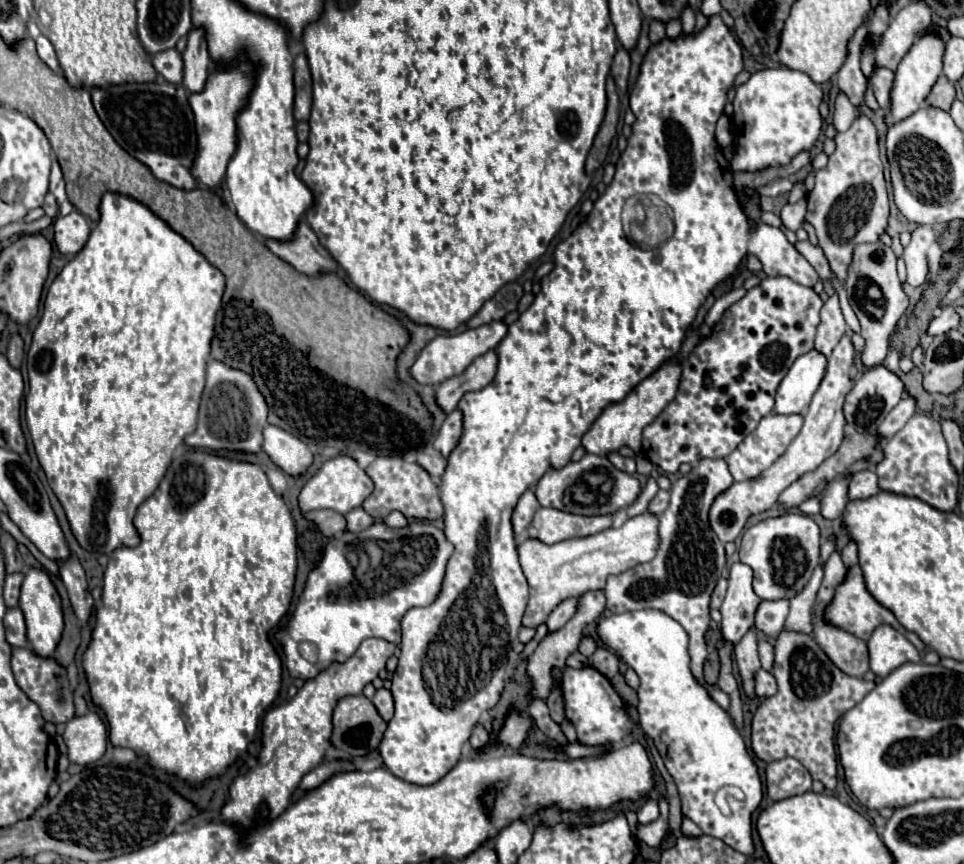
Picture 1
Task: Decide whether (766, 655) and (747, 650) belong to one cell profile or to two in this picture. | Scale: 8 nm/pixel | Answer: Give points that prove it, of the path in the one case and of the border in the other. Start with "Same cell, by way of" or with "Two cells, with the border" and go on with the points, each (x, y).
Two cells, with the border (760, 637), (758, 640), (758, 652), (762, 668)

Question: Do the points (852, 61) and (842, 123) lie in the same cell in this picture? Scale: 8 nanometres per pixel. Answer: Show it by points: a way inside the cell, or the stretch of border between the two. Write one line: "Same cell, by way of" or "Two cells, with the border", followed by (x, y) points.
Two cells, with the border (840, 91), (843, 92), (849, 98), (849, 101), (856, 108), (858, 108)

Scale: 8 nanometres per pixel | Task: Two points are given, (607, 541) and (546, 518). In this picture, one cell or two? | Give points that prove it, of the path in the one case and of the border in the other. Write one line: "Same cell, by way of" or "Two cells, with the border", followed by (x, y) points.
Two cells, with the border (526, 537), (538, 539), (547, 545), (554, 545), (561, 541), (592, 537), (597, 535), (597, 533), (610, 529), (615, 524)

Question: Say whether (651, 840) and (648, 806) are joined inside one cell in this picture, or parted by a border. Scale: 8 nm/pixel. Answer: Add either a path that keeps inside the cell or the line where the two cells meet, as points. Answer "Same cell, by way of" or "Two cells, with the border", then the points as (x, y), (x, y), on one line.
Two cells, with the border (638, 824), (648, 825), (649, 823), (652, 823), (653, 821), (656, 821), (659, 818), (660, 809), (658, 806), (658, 801)

